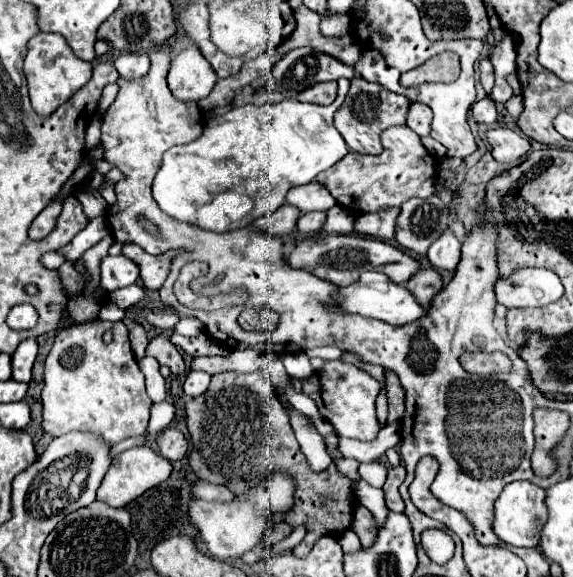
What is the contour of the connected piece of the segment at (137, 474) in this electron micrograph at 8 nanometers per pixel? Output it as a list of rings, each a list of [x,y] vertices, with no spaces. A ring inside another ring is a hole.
[[[146,445],[132,447],[132,449],[122,451],[120,455],[114,457],[102,485],[96,491],[96,499],[102,503],[108,503],[110,507],[124,507],[126,503],[130,503],[132,499],[136,499],[144,491],[166,481],[170,477],[170,473],[172,473],[172,463],[168,459],[164,459],[162,455],[158,455],[156,451],[152,451]]]

